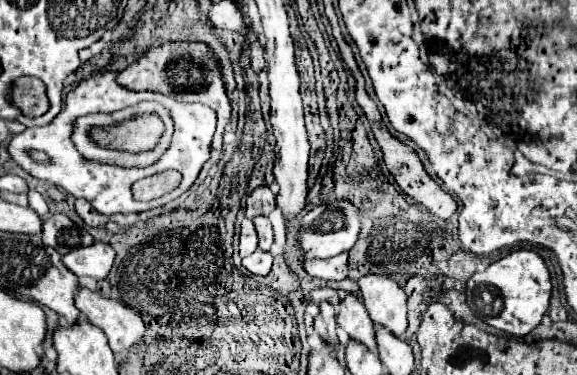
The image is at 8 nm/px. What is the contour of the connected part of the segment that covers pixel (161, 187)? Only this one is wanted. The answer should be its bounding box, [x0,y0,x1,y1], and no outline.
[131,171,181,201]

